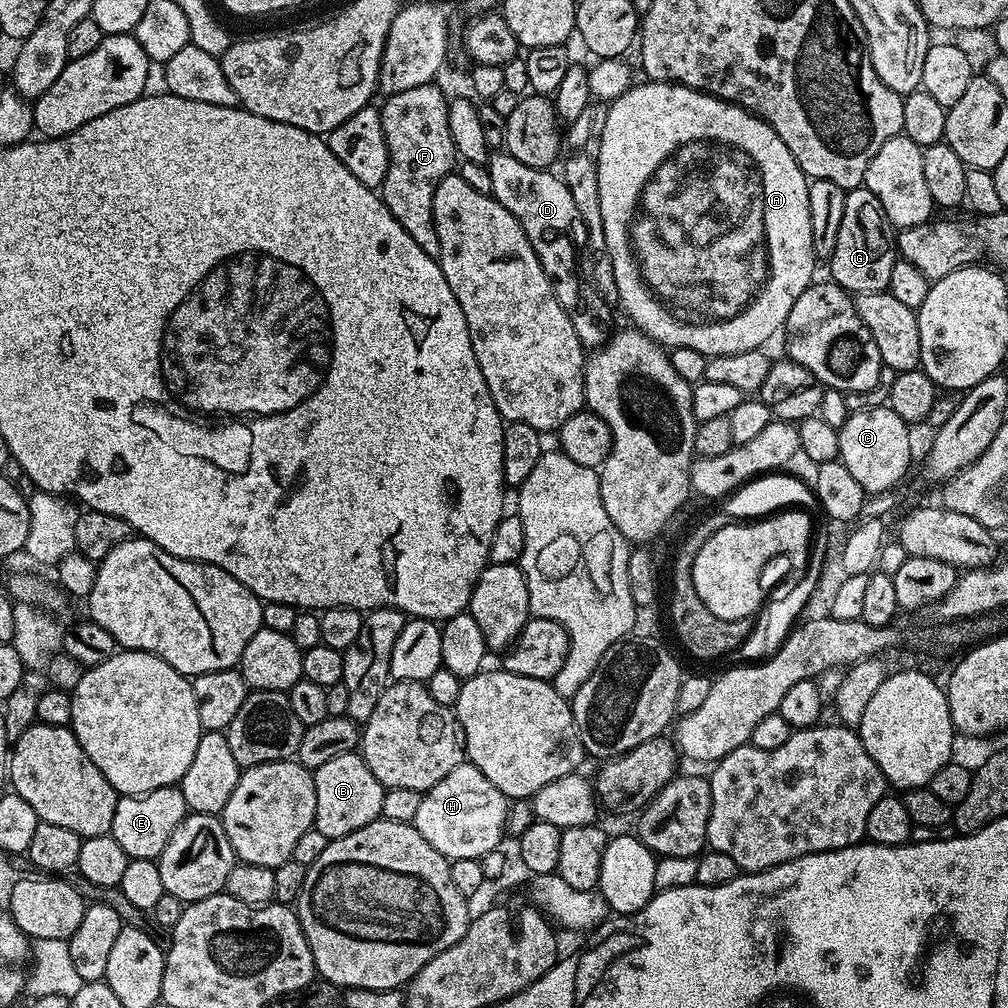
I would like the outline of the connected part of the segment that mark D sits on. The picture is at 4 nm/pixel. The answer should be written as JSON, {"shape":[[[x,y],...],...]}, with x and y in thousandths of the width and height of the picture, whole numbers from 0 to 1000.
{"shape":[[[503,153],[489,154],[482,166],[488,178],[488,193],[495,202],[502,204],[502,208],[506,208],[506,212],[510,212],[510,216],[514,216],[526,244],[536,258],[538,268],[548,279],[548,290],[558,308],[562,308],[562,315],[565,315],[576,341],[583,347],[594,346],[605,333],[603,306],[597,295],[591,294],[588,298],[583,295],[579,278],[575,275],[575,261],[579,254],[571,243],[571,237],[577,230],[574,225],[567,226],[567,222],[571,224],[576,219],[566,188],[548,169],[527,167]]]}

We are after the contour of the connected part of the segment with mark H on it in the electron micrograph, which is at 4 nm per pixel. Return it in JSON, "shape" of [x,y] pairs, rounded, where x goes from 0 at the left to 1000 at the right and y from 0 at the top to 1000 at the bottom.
{"shape":[[[461,756],[446,764],[438,776],[418,789],[411,819],[419,831],[423,831],[423,835],[443,849],[445,854],[456,853],[459,849],[477,851],[497,840],[500,816],[504,813],[504,798],[505,791],[498,789],[478,764]]]}

